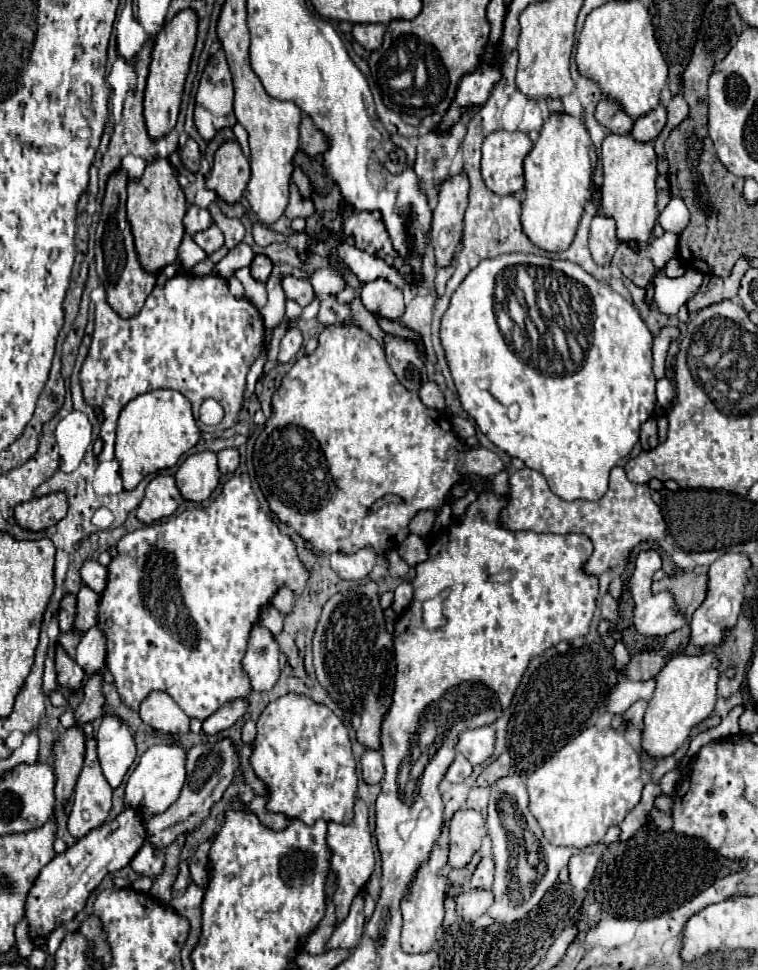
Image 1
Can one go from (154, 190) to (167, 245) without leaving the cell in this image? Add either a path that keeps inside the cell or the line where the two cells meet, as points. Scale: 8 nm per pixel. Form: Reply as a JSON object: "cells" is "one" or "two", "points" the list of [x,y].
{"cells":"one","points":[[153,220]]}

